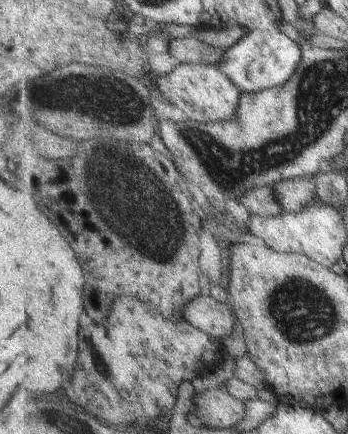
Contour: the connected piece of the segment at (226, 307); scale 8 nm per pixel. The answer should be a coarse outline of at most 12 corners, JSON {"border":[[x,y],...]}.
{"border":[[199,295],[185,305],[183,318],[222,340],[233,333],[231,301]]}

